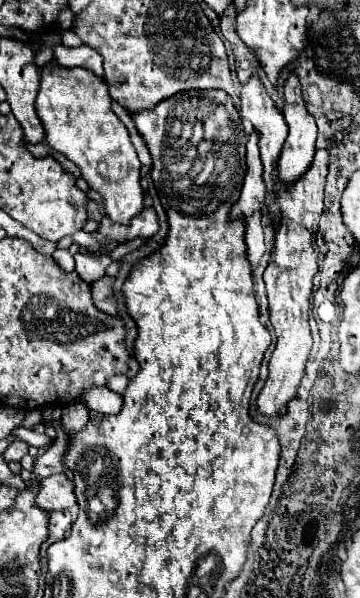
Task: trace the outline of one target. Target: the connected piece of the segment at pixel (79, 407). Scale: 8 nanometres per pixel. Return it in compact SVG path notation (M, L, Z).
M74 401L62 409L62 425L66 433L82 431L86 421L88 421L88 409L80 401Z

